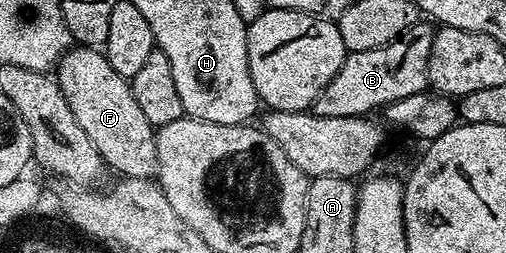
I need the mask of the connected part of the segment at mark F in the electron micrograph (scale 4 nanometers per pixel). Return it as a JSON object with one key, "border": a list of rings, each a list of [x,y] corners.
{"border":[[[101,48],[67,49],[56,66],[56,80],[64,91],[64,99],[68,99],[68,107],[72,107],[72,115],[76,115],[76,123],[80,123],[80,127],[84,127],[84,135],[92,139],[107,170],[115,169],[122,177],[147,179],[157,174],[155,126],[144,119],[136,98],[132,96],[129,80],[116,75]]]}

